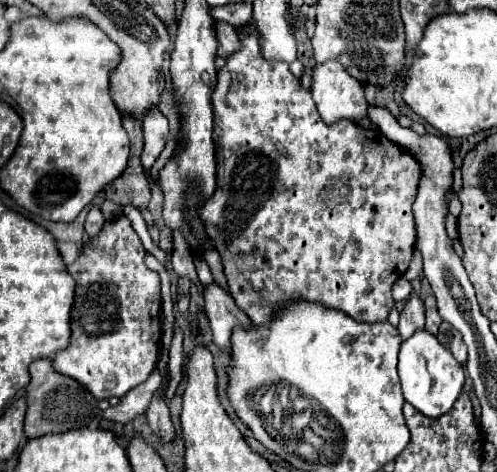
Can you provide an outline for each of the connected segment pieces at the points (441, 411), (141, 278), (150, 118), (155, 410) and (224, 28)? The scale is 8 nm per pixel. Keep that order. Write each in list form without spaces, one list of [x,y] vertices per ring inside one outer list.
[[[418,331],[414,337],[410,337],[400,347],[400,361],[398,361],[398,373],[402,381],[402,393],[404,399],[414,405],[420,413],[438,419],[440,415],[446,415],[456,399],[462,393],[464,387],[464,371],[460,363],[452,357],[452,353],[438,343],[438,339],[430,333]]]
[[[126,217],[112,219],[104,225],[102,233],[94,237],[80,257],[68,267],[76,279],[76,299],[72,309],[72,341],[70,347],[54,355],[54,367],[78,383],[86,385],[98,401],[110,397],[124,397],[130,389],[144,383],[158,361],[160,351],[160,277],[144,265],[144,247]]]
[[[152,109],[144,119],[144,151],[142,151],[142,165],[150,169],[158,155],[162,153],[168,137],[168,119],[158,111]]]
[[[154,393],[152,405],[148,407],[146,417],[148,417],[152,433],[158,439],[162,439],[162,443],[172,443],[176,439],[176,431],[174,431],[174,423],[172,423],[170,411],[168,411],[166,403],[158,397],[158,393]]]
[[[218,23],[218,43],[218,55],[222,59],[228,59],[240,49],[238,31],[230,23]]]

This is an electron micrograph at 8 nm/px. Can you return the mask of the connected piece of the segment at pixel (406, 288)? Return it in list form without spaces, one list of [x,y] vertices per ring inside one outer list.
[[[400,277],[400,281],[394,283],[394,287],[392,287],[392,297],[394,297],[396,303],[406,301],[410,297],[410,293],[412,293],[412,287],[410,287],[410,283],[404,277]]]

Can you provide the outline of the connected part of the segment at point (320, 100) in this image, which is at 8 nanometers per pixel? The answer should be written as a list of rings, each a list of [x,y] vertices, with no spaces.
[[[330,61],[330,63],[322,63],[314,67],[312,73],[312,99],[318,107],[318,113],[322,117],[322,121],[326,125],[334,125],[338,121],[350,121],[360,125],[362,129],[370,129],[370,131],[378,131],[378,125],[368,117],[368,101],[364,97],[364,87],[360,81],[356,81],[354,77],[350,77],[346,73],[346,69],[342,65],[338,65],[338,61]]]

